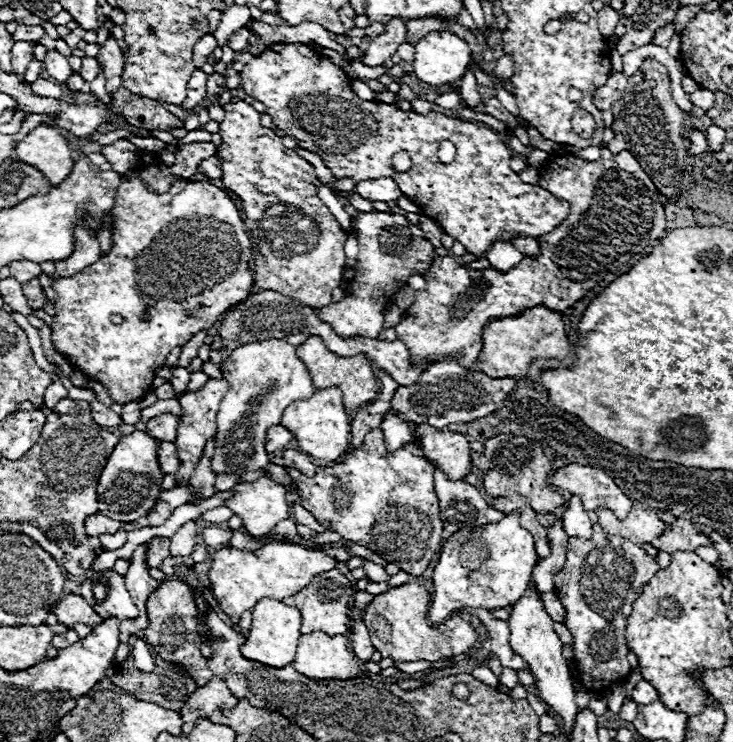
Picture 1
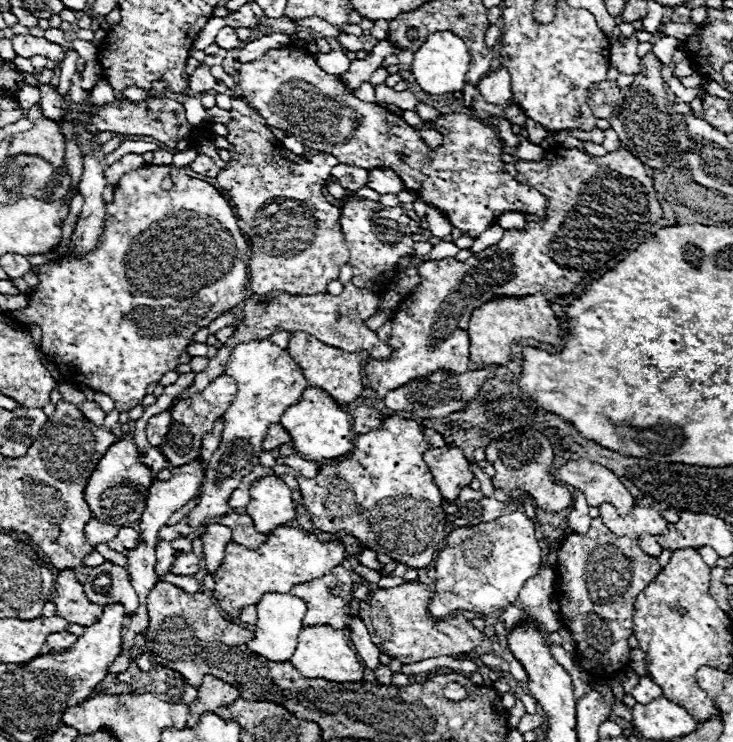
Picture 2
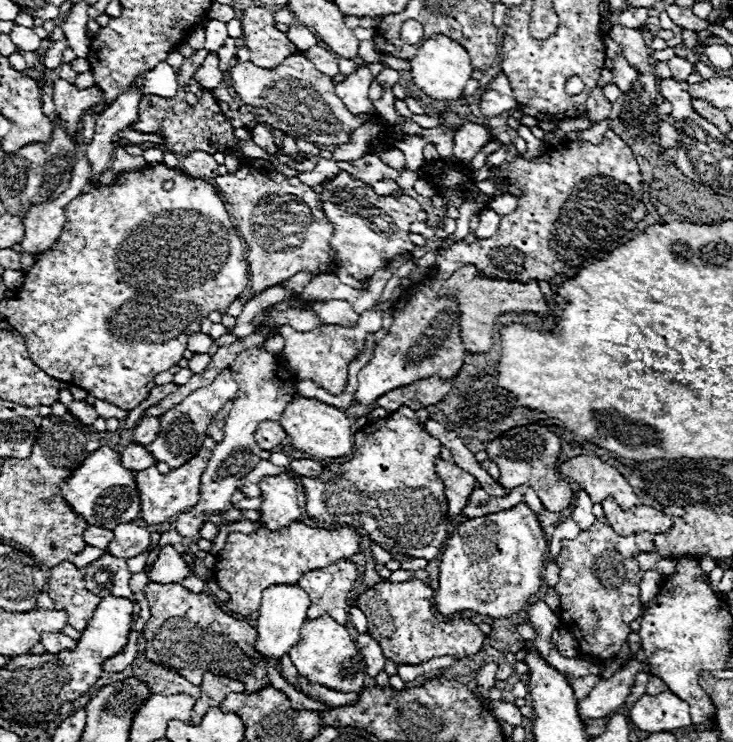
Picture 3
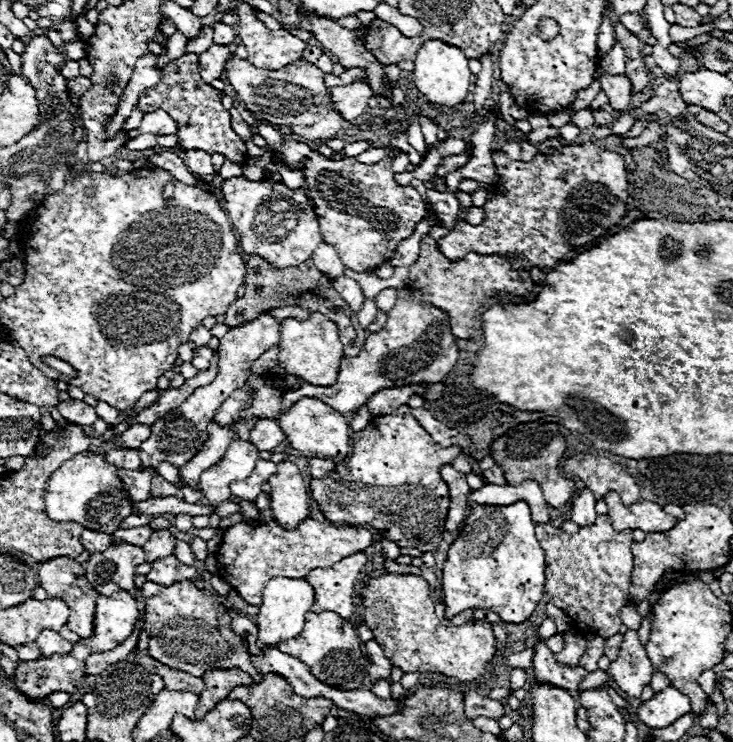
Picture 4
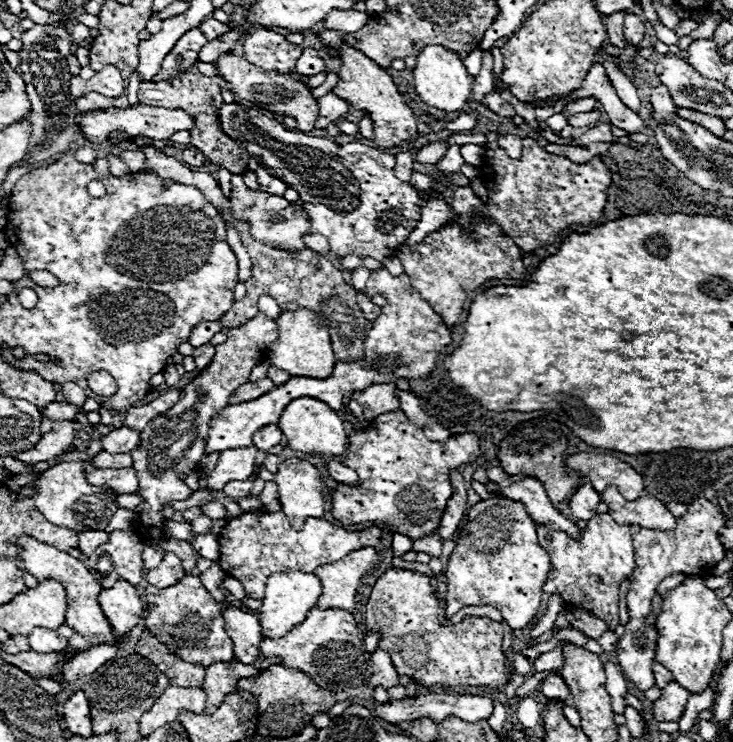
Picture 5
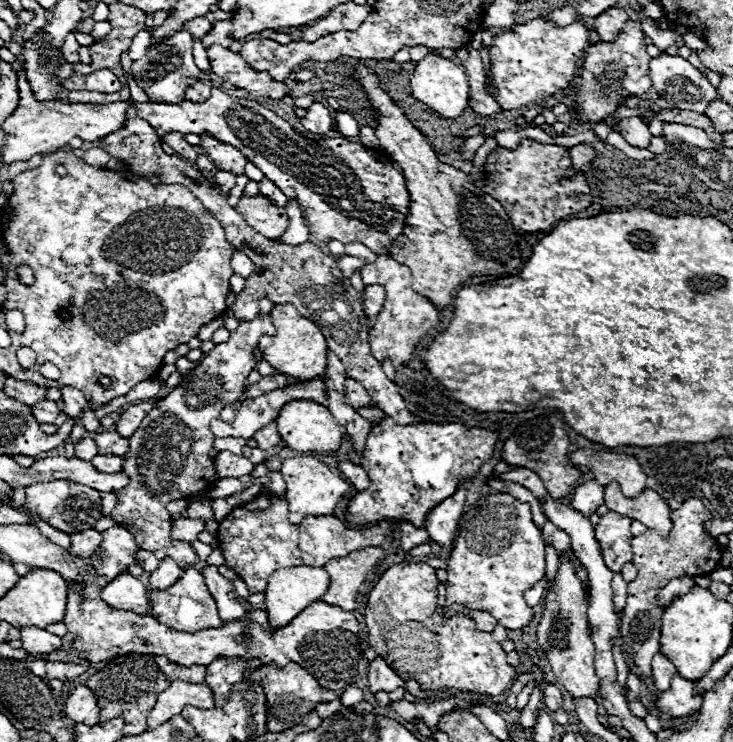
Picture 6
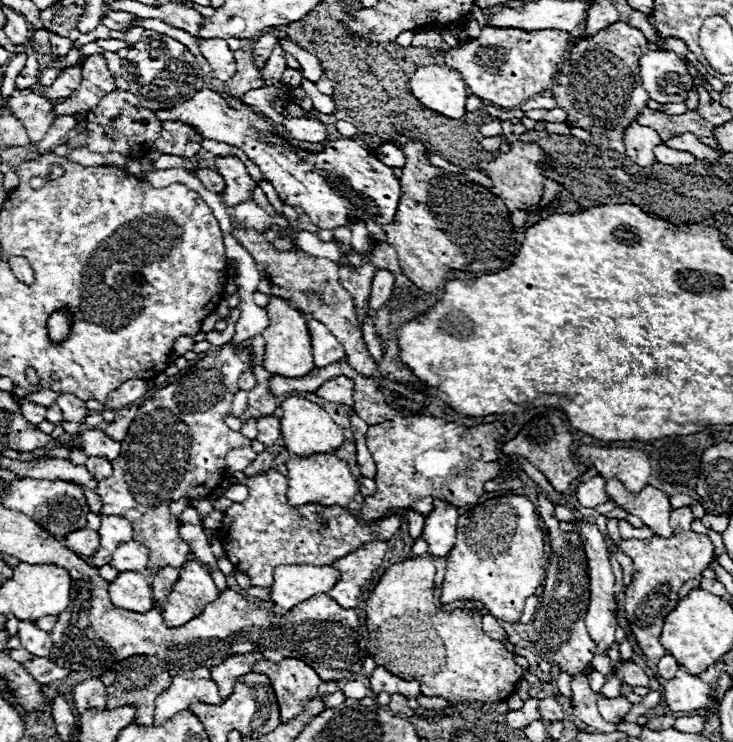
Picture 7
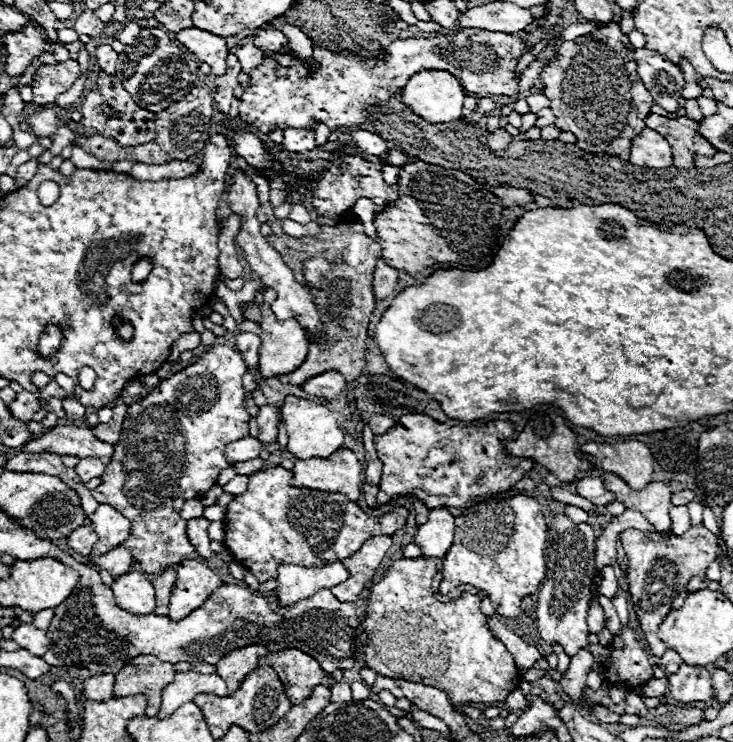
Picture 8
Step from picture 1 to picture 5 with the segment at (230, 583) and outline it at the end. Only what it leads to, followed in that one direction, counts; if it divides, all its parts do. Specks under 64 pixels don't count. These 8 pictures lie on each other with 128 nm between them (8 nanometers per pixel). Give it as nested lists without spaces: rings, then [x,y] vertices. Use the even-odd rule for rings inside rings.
[[[264,510],[246,512],[236,520],[230,520],[218,534],[218,542],[220,542],[218,564],[226,574],[242,582],[248,598],[262,600],[266,578],[270,574],[288,572],[288,570],[314,572],[314,568],[322,564],[332,564],[344,558],[352,550],[360,550],[364,546],[376,546],[380,542],[380,534],[382,530],[376,526],[370,526],[368,530],[362,532],[348,532],[320,518],[308,518],[304,528],[296,532],[288,524],[288,518],[282,512],[274,512],[274,514],[268,514]]]

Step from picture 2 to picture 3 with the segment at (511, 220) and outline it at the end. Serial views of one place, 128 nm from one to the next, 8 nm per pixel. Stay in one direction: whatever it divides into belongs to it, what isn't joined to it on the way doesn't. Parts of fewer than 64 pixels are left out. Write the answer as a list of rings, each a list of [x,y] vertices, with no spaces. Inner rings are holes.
[[[510,194],[498,196],[498,198],[492,202],[492,210],[494,210],[498,216],[512,214],[512,210],[516,210],[516,206],[518,206],[518,202],[516,202],[516,198],[512,198]]]

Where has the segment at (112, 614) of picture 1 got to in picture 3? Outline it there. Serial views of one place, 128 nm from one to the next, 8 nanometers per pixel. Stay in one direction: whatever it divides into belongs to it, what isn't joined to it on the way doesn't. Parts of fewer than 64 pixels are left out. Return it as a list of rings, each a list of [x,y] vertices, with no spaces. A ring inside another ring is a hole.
[[[104,554],[96,562],[86,566],[84,574],[86,574],[86,588],[100,598],[106,598],[106,596],[134,598],[128,586],[128,580],[132,574],[126,566],[126,558]]]

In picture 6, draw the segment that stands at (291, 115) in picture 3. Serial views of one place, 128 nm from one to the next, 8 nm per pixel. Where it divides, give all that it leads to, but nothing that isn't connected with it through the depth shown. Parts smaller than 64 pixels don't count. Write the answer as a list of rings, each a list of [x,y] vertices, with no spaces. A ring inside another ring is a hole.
[[[218,44],[210,46],[206,54],[212,66],[210,72],[220,76],[224,82],[230,82],[236,88],[246,90],[248,94],[254,94],[254,96],[266,96],[272,100],[282,100],[286,96],[288,86],[284,82],[276,82],[268,78],[268,74],[260,74],[252,70],[252,66],[248,66],[248,62],[240,58],[240,54],[228,48],[222,48]]]

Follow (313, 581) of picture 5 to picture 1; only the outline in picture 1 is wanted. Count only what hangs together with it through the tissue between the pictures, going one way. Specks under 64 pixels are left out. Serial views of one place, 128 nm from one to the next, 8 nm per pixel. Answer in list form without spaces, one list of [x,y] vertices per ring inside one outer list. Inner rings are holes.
[[[262,598],[252,608],[252,626],[246,634],[246,644],[240,648],[244,658],[252,662],[260,662],[264,666],[280,668],[292,664],[296,656],[296,646],[300,638],[300,612],[294,606],[286,606],[280,600]]]

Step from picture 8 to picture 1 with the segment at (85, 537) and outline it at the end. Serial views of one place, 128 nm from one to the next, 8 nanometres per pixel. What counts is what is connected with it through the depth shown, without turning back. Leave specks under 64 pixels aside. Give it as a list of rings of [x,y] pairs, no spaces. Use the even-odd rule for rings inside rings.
[[[100,512],[90,514],[84,520],[84,524],[86,524],[86,532],[88,534],[96,534],[96,536],[98,534],[114,534],[114,532],[118,532],[122,528],[122,522],[112,520],[112,518],[108,518],[108,516],[100,514]]]

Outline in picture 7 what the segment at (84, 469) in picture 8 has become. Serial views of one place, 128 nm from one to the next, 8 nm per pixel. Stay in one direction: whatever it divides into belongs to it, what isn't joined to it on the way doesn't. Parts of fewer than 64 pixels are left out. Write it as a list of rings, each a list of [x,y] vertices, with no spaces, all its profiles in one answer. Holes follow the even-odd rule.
[[[88,458],[86,468],[96,480],[104,480],[112,476],[112,462],[108,462],[106,458]]]

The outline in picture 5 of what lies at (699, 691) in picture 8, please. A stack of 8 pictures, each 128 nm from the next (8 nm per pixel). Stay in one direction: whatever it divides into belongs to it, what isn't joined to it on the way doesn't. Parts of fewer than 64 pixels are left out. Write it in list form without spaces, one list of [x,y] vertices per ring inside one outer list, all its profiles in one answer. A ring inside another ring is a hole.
[[[672,680],[666,688],[662,688],[662,696],[656,702],[652,702],[654,720],[656,722],[676,722],[684,712],[688,696],[690,692]]]

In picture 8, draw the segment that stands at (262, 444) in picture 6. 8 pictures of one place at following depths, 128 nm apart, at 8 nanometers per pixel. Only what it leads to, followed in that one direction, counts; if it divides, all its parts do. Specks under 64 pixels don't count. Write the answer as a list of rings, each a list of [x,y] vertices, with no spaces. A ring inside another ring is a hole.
[[[268,404],[260,406],[256,420],[258,420],[258,428],[260,428],[260,434],[258,434],[260,442],[264,442],[264,444],[274,442],[278,436],[278,410]]]

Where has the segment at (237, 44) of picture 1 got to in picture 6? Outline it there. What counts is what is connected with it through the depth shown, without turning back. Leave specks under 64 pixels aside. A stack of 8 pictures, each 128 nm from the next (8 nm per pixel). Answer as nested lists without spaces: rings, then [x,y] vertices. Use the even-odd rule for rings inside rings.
[[[182,30],[166,40],[162,40],[158,46],[148,48],[148,52],[132,64],[134,80],[136,84],[146,90],[146,94],[152,98],[152,102],[180,102],[184,96],[186,86],[192,86],[198,82],[198,76],[202,70],[196,68],[194,58],[192,58],[192,34]]]

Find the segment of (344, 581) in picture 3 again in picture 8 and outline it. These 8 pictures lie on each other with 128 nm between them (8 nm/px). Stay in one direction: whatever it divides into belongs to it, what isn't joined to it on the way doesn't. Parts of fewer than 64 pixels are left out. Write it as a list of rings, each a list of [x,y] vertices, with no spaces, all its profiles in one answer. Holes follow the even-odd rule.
[[[374,536],[368,542],[364,542],[356,554],[342,562],[344,566],[348,566],[350,576],[340,586],[334,586],[332,594],[340,598],[340,602],[356,602],[368,580],[376,574],[376,568],[380,566],[390,546],[392,546],[390,536]]]

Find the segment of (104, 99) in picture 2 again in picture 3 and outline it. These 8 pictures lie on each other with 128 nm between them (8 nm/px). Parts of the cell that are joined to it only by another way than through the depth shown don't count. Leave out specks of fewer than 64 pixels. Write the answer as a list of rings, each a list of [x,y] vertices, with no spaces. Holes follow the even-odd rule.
[[[158,64],[152,72],[146,74],[146,80],[142,82],[140,94],[142,96],[162,96],[172,98],[178,92],[178,78],[168,64]],[[52,80],[54,86],[54,104],[56,112],[60,114],[60,126],[70,134],[78,136],[78,122],[84,116],[84,110],[102,101],[104,93],[93,86],[86,90],[78,90],[76,86],[68,84],[66,80]]]

